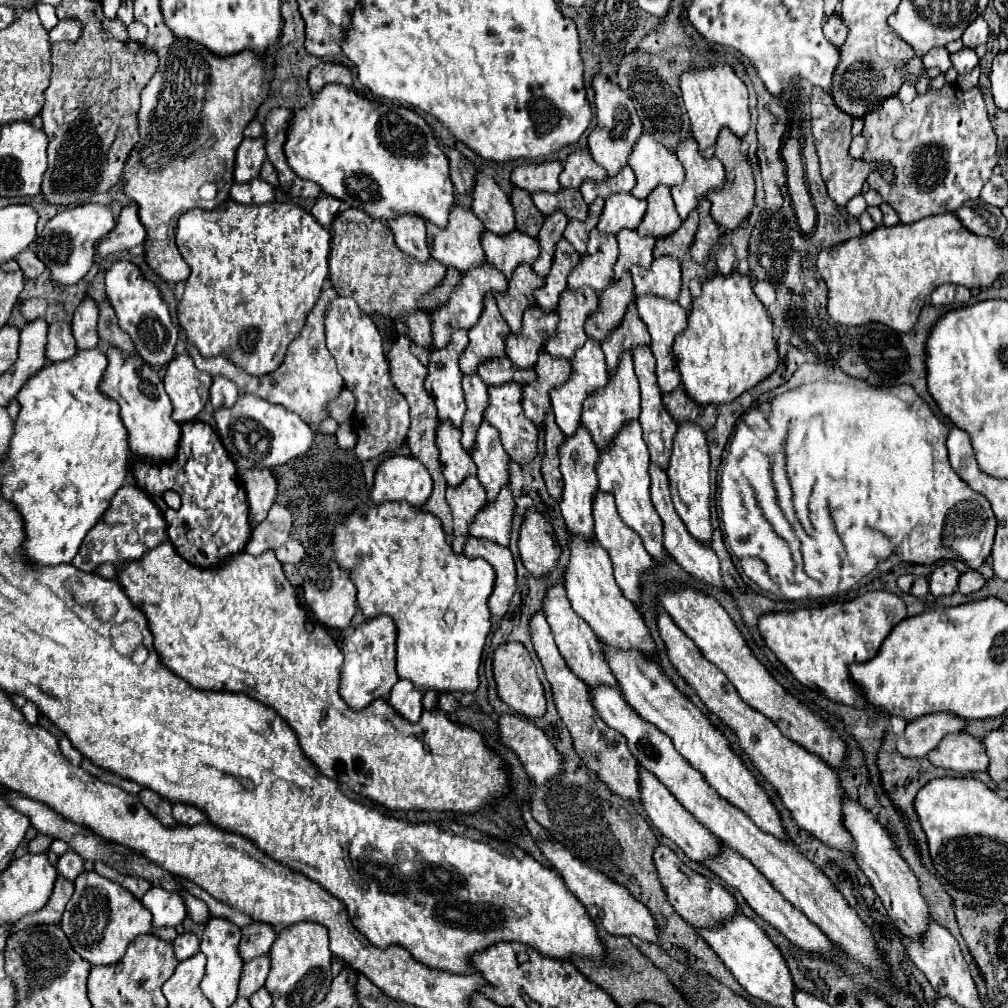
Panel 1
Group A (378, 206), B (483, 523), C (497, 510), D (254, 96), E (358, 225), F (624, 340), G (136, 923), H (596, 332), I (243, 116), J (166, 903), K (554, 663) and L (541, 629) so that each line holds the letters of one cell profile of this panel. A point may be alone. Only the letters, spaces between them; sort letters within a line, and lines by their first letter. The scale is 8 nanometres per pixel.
A
B C
D I
E
F
G
H
J
K L

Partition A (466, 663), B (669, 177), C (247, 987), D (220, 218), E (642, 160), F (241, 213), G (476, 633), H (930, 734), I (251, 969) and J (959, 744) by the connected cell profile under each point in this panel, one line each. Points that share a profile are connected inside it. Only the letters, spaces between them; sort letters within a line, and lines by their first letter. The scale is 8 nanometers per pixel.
A G
B E
C I
D F
H
J

